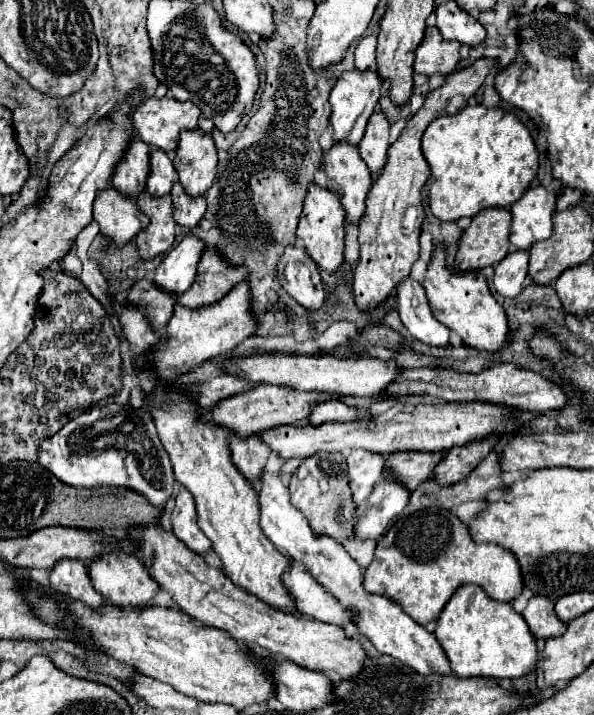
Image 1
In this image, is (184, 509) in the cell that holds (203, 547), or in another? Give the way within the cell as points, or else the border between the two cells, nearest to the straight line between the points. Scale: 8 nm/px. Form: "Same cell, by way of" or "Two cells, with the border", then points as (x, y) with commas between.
Same cell, by way of (189, 541)

